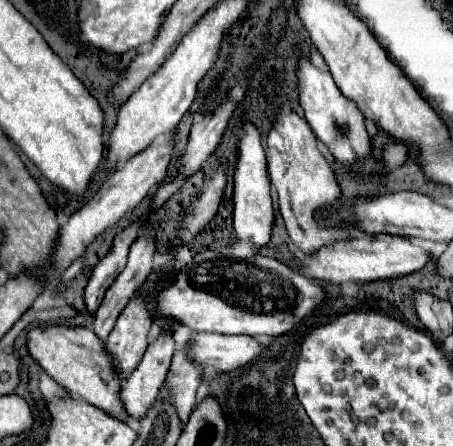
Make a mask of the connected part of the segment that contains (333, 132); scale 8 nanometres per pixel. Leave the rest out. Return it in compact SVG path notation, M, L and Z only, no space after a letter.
M304 60L298 64L298 78L300 78L300 106L304 110L304 118L312 126L318 140L324 142L332 158L344 166L354 166L358 160L368 158L372 154L372 146L370 146L370 136L366 132L364 116L354 106L354 102L342 96L332 76L320 72L316 66Z

